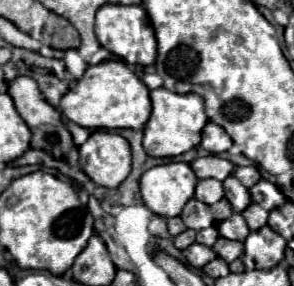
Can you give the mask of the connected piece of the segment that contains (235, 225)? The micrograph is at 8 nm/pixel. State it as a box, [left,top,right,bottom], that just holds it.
[217,214,251,242]

